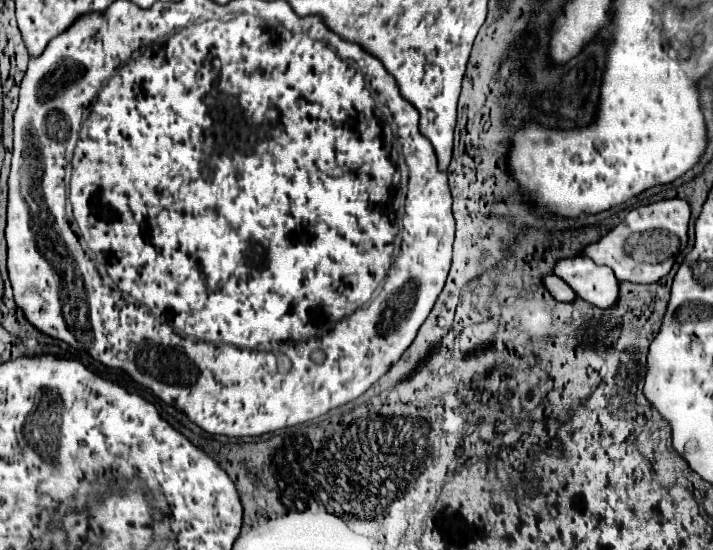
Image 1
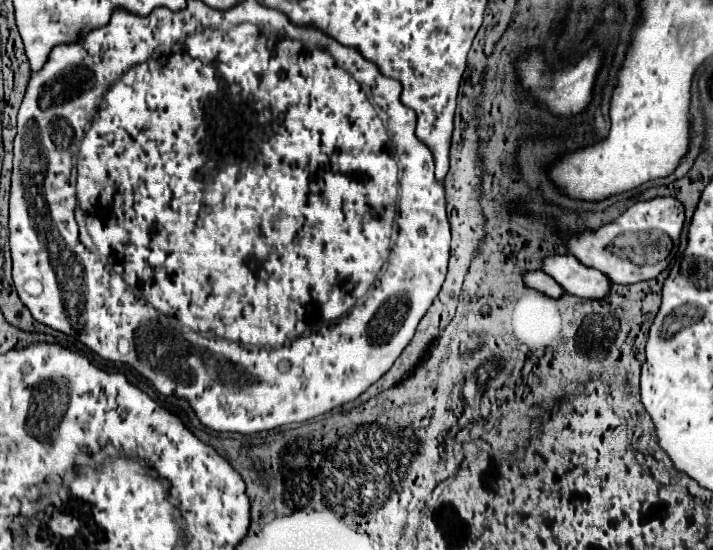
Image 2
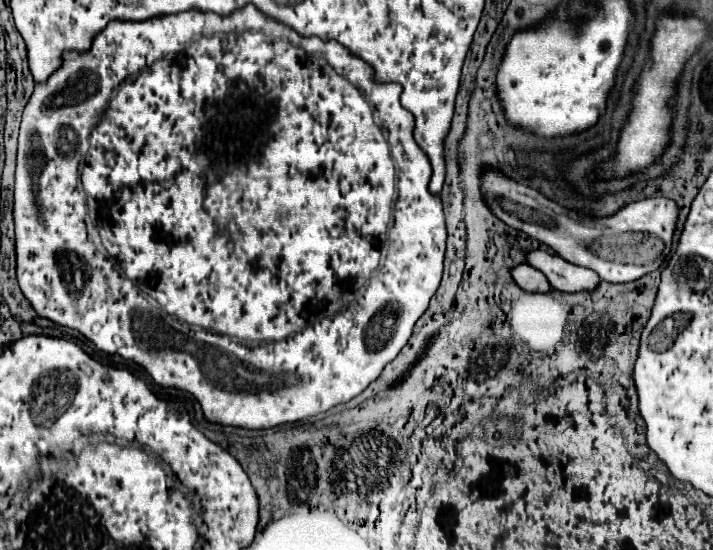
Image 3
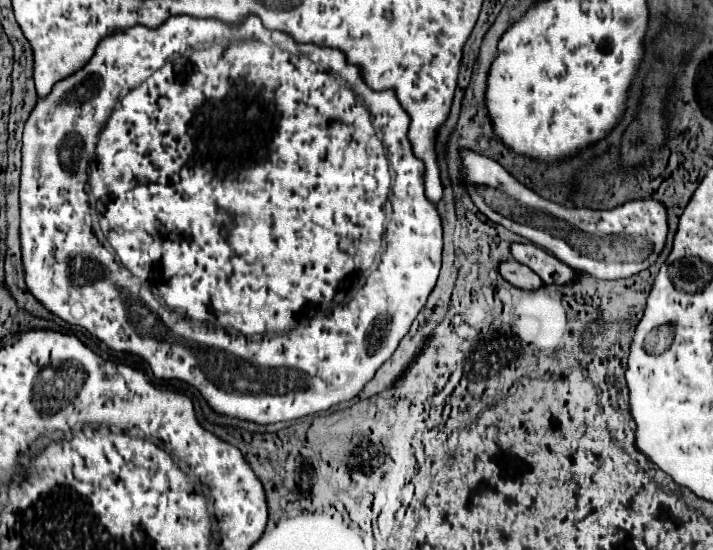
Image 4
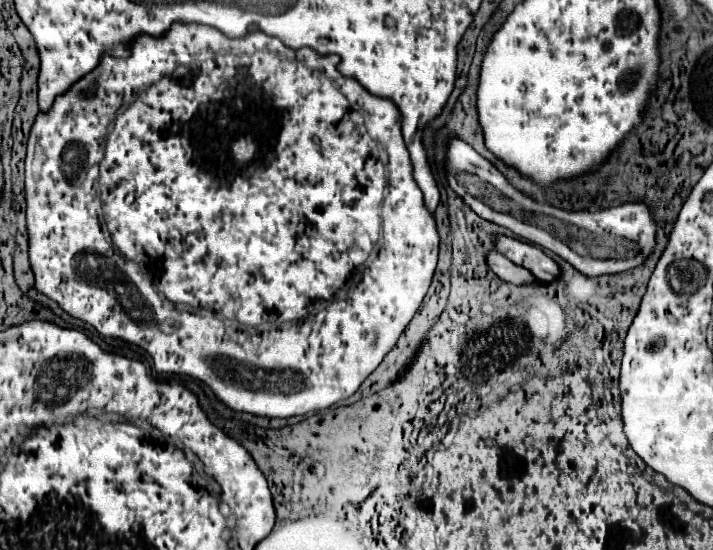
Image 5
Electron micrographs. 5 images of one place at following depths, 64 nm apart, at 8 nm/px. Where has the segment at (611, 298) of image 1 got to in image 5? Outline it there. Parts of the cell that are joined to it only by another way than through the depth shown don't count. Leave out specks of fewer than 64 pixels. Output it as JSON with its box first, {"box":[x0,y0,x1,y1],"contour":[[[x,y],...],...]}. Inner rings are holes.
{"box":[496,234,560,282],"contour":[[[502,234],[496,236],[496,252],[512,260],[514,264],[528,268],[540,282],[552,282],[560,274],[558,264],[550,256],[546,256],[540,248],[520,238],[510,238]]]}

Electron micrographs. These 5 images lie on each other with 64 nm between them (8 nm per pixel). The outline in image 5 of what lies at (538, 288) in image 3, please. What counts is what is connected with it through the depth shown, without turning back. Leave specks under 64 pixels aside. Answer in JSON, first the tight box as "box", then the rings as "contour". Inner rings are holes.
{"box":[488,250,536,284],"contour":[[[496,250],[488,252],[488,266],[492,268],[492,272],[502,278],[504,282],[510,282],[510,284],[530,284],[534,282],[536,278],[532,276],[532,272],[528,272],[526,268],[522,266],[516,266],[514,262],[510,262],[508,258],[504,258],[502,254],[498,254]]]}

